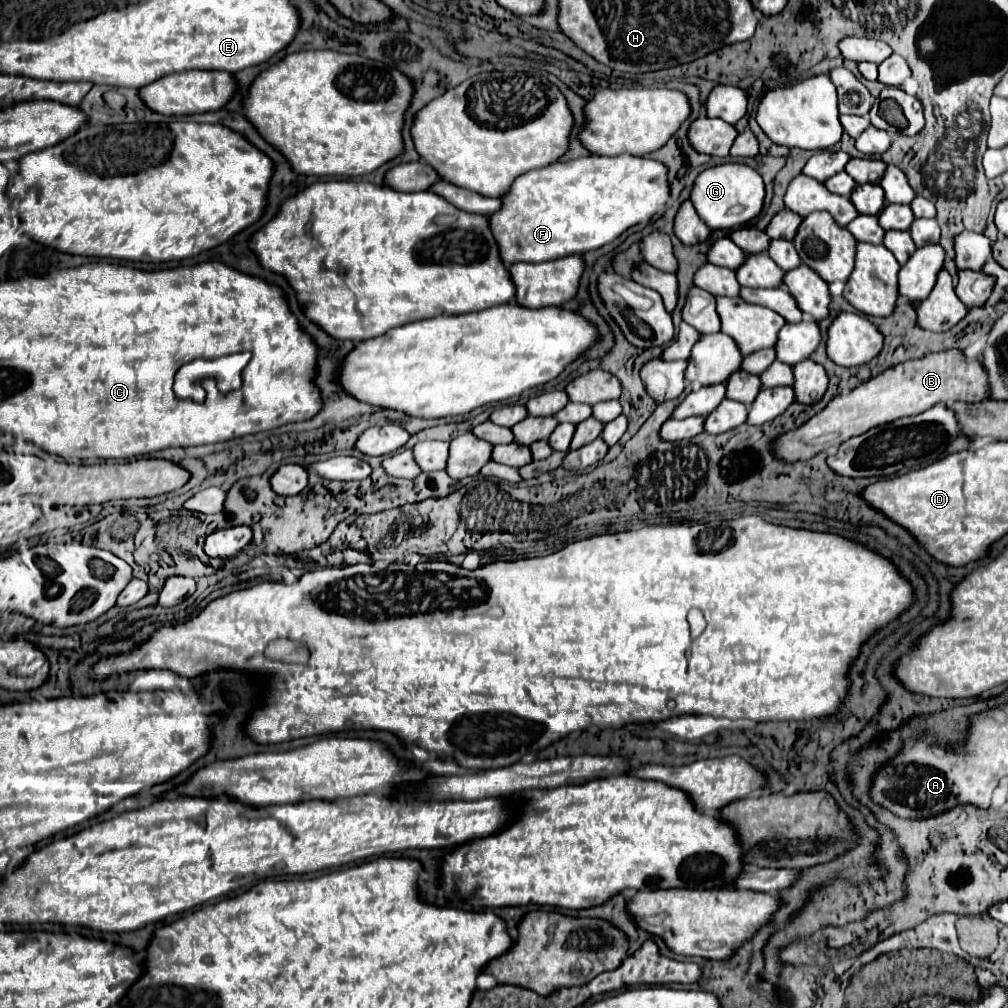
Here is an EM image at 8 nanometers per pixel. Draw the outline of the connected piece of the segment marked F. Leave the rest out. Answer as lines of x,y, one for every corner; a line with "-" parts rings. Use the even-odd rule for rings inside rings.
589,154
585,158
569,162
553,162
545,168
531,170
519,176
511,190
501,198
503,208
495,212
489,222
497,238
501,260
505,266
515,262
545,262
563,258
569,254
583,254
605,244
611,244
631,226
651,220
671,198
671,186
667,178
667,166
659,160
641,158
633,154
621,156
597,156

